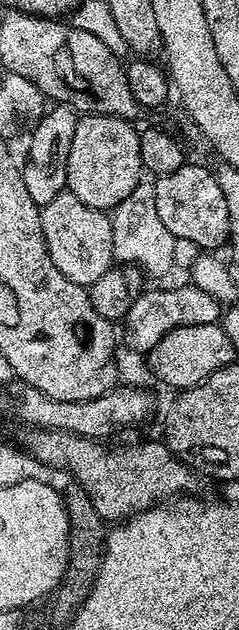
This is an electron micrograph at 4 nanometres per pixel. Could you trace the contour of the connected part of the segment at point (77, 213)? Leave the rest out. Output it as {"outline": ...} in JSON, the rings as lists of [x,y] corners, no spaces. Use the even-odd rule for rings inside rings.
{"outline":[[[67,190],[52,198],[52,202],[41,205],[40,211],[48,254],[52,254],[52,262],[56,262],[56,270],[64,278],[89,286],[115,263],[110,216],[103,209],[84,206],[80,198]]]}

